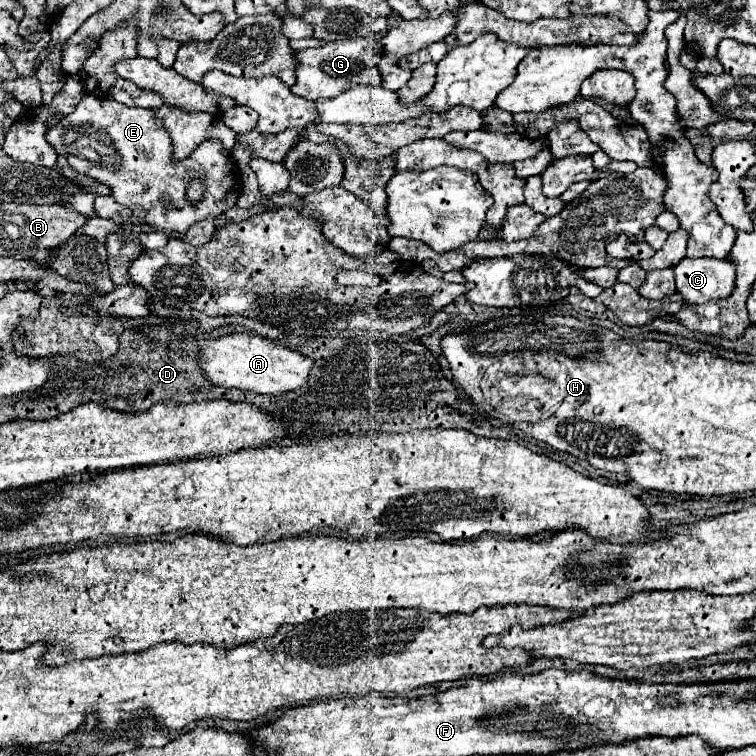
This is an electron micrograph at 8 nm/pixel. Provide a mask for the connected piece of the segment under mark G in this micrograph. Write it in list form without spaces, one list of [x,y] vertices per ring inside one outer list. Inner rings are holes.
[[[351,38],[343,42],[327,42],[319,48],[299,50],[297,52],[297,82],[291,88],[297,96],[307,100],[335,98],[341,92],[347,92],[353,86],[381,86],[381,72],[377,62],[381,60],[381,44],[371,38]]]

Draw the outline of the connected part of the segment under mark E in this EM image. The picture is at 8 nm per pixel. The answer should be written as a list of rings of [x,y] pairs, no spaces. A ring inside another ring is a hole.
[[[85,94],[77,108],[47,132],[47,142],[69,160],[75,172],[109,186],[119,204],[131,208],[139,220],[145,220],[155,230],[187,232],[209,214],[221,214],[235,206],[241,192],[237,164],[225,152],[221,140],[201,142],[185,160],[173,162],[171,138],[155,112],[129,108],[111,98],[99,100]],[[193,178],[201,178],[205,184],[205,196],[197,208],[185,198]]]

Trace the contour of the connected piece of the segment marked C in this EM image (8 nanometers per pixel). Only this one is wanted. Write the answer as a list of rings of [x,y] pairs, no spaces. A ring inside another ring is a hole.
[[[683,258],[673,266],[677,292],[689,304],[705,304],[731,296],[735,288],[735,264],[717,258]]]

